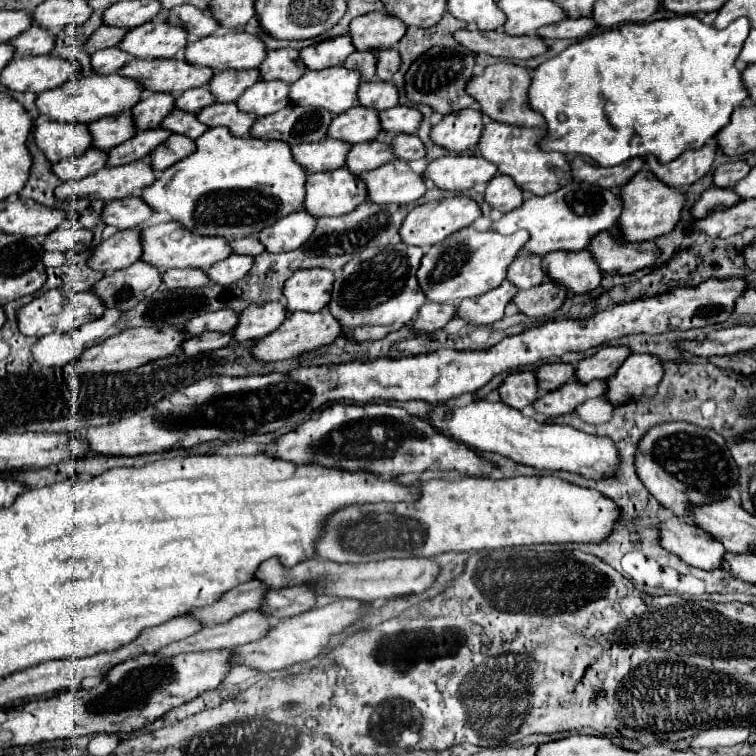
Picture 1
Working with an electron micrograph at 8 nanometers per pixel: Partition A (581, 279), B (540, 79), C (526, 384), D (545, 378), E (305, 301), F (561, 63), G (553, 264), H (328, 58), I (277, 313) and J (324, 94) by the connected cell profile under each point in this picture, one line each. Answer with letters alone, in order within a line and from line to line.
A G
B F
C
D
E
H
I
J

